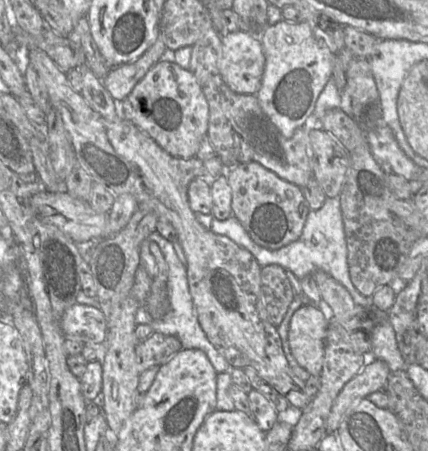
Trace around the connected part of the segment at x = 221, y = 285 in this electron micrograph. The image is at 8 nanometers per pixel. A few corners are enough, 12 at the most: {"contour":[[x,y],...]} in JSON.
{"contour":[[39,49],[29,65],[77,163],[175,228],[209,342],[290,405],[292,371],[247,249],[207,230],[188,185],[197,157],[107,120]]}

